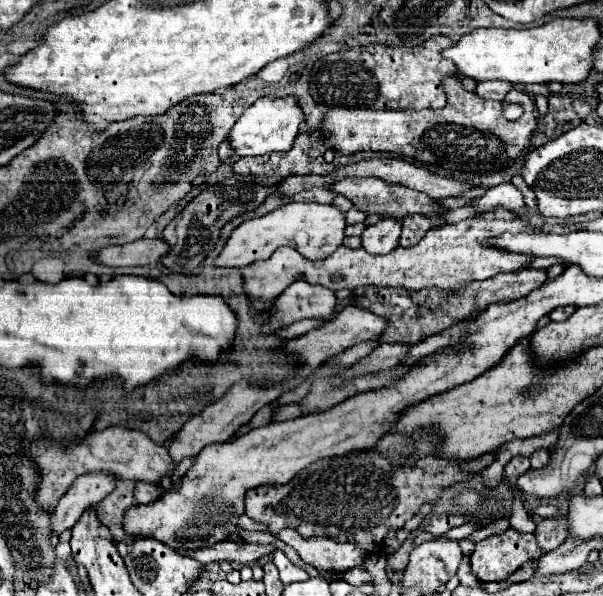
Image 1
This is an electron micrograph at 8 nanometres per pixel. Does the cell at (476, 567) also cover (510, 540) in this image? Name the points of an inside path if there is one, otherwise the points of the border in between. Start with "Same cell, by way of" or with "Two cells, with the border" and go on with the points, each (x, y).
Same cell, by way of (492, 554)

